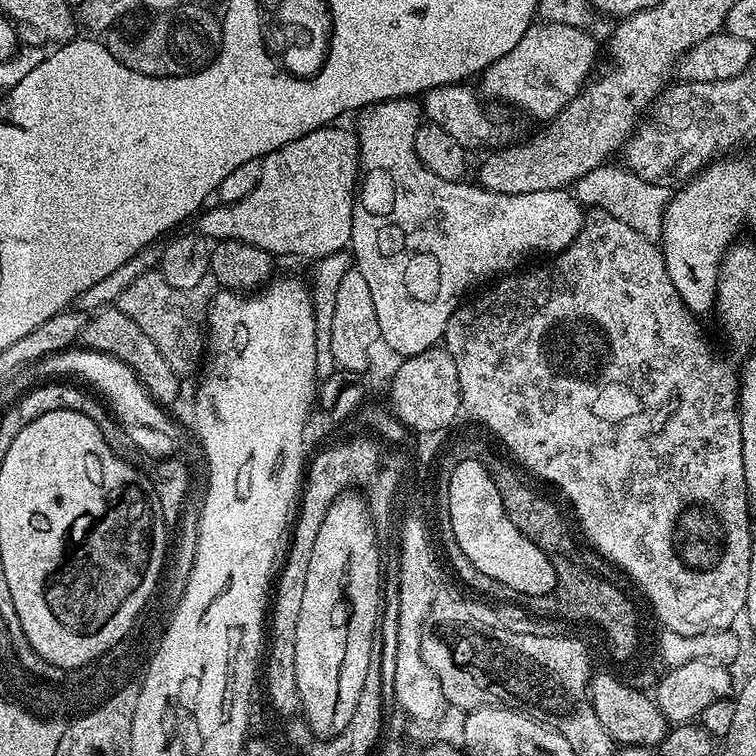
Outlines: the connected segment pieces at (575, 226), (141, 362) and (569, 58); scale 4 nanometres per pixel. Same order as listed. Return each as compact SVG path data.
M415 99L383 100L377 104L369 104L359 113L359 116L360 121L354 125L354 131L357 140L360 141L360 175L358 177L356 205L352 211L350 252L354 257L354 268L361 272L362 276L366 278L367 285L370 286L375 313L378 314L378 327L381 330L383 347L397 352L397 357L403 358L422 354L428 348L437 347L444 339L446 322L450 322L450 314L454 314L454 310L460 307L465 299L464 291L467 288L474 287L479 280L484 280L487 276L500 278L511 273L517 267L515 264L519 262L520 256L526 255L527 252L532 256L538 255L539 252L559 254L564 249L569 248L574 242L574 238L578 238L578 234L583 230L586 223L586 212L582 205L576 201L575 195L571 191L555 188L554 190L534 190L534 194L498 194L481 188L474 182L464 184L465 182L443 180L438 178L438 174L426 170L426 166L420 161L416 153L416 132L422 123L422 108Z
M109 306L89 315L84 321L84 328L80 331L78 340L87 351L101 352L103 356L112 356L130 366L130 370L134 370L140 377L144 388L155 400L159 400L161 405L169 406L168 404L175 402L182 384L181 377L177 376L174 370L170 370L170 362L166 362L166 358L158 354L158 346L154 346L154 342L150 342L150 338L142 334L138 322L126 318L122 310Z
M534 22L510 54L498 58L498 62L482 73L482 92L493 101L516 110L521 108L526 115L547 122L584 89L597 67L595 64L596 40L588 30L565 24Z

